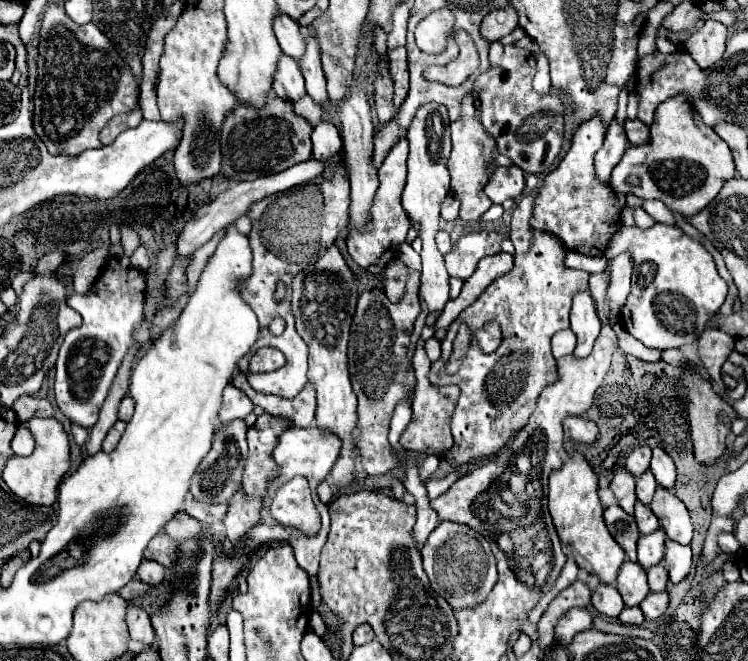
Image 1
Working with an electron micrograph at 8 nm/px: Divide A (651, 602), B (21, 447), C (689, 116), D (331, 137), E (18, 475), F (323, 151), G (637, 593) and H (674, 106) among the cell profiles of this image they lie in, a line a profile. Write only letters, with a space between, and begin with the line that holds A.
A
B
C H
D F
E
G

